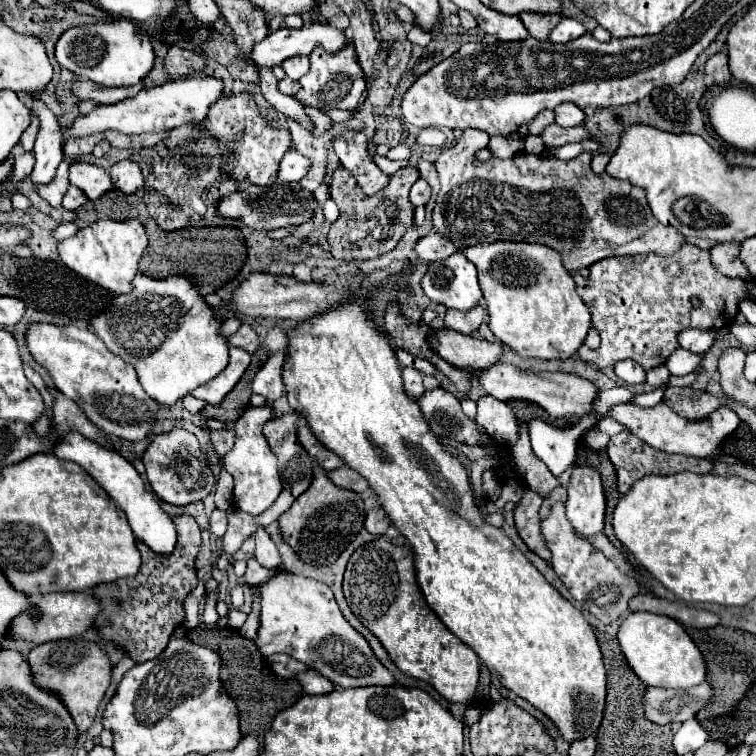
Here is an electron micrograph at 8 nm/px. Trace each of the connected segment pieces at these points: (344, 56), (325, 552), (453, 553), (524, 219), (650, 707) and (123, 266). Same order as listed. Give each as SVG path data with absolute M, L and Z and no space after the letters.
M346 46L336 54L324 54L324 50L314 50L310 56L310 72L300 78L302 90L296 92L296 100L302 106L312 108L340 108L340 110L356 110L360 98L366 92L366 80L360 64L354 60L354 46Z
M314 464L312 486L294 500L294 504L280 516L280 526L284 530L286 542L296 550L296 554L310 564L328 566L348 548L356 534L364 528L364 502L352 492L336 486L324 468Z
M346 302L300 328L288 330L288 336L284 384L292 410L306 418L310 430L328 450L338 454L348 468L370 482L382 508L414 550L416 578L428 606L452 634L478 654L504 688L544 712L564 740L574 742L594 736L606 700L606 670L594 630L582 612L562 598L512 544L502 528L484 522L464 466L438 444L418 404L404 392L394 348L376 330L368 314L368 304Z
M468 128L458 138L452 148L446 148L436 160L436 172L440 180L440 192L436 196L436 206L432 210L432 224L438 234L448 238L456 248L468 248L484 242L530 242L544 244L554 248L562 256L562 264L568 272L576 272L580 268L588 268L594 262L608 256L638 256L654 252L658 256L668 256L680 250L686 242L684 236L676 228L662 226L648 202L642 188L612 178L606 172L594 174L590 168L590 152L580 154L574 160L560 160L556 156L544 158L534 154L516 154L514 158L500 160L490 158L488 162L480 162L476 152L486 148L488 134Z
M708 682L692 686L688 690L664 690L648 688L644 696L644 714L656 724L686 722L696 716L710 700L714 692Z
M98 220L88 228L78 230L76 236L62 240L58 244L58 254L62 262L80 274L82 278L108 288L114 294L126 294L132 290L132 280L138 274L138 260L142 258L144 248L148 246L148 238L144 226L138 220Z

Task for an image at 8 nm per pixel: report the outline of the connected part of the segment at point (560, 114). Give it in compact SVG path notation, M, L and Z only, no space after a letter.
M560 104L556 106L556 122L564 128L570 128L570 126L582 126L584 120L586 120L586 114L582 108L574 106L574 104Z

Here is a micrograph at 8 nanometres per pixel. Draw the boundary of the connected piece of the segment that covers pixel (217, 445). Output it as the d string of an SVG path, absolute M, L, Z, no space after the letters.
M222 428L222 430L212 430L210 432L210 440L214 444L214 450L218 452L218 456L224 456L232 450L234 446L234 430L232 428Z

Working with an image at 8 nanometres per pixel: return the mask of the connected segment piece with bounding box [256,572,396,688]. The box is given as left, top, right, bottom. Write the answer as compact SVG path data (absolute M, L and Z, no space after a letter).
M280 572L262 584L262 612L256 644L264 656L276 652L290 654L326 676L334 686L360 688L360 686L396 686L388 668L374 656L370 644L356 632L342 616L332 590L316 580Z

